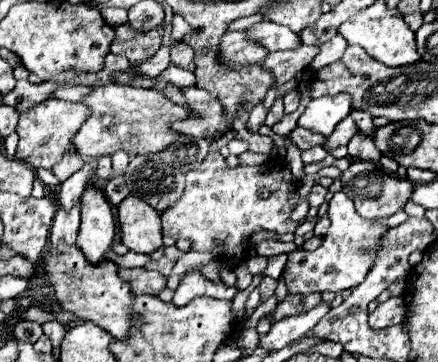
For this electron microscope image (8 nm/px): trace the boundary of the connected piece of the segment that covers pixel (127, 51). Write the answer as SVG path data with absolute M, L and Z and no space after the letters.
M124 23L116 27L110 51L126 55L130 61L144 61L158 51L160 37L162 37L162 27L156 27L148 33L136 33L130 25Z

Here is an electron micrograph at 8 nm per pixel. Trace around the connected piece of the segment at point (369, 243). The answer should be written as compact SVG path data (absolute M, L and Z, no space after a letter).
M334 193L330 199L330 229L324 235L320 247L316 251L296 249L288 255L288 271L284 273L284 283L288 293L312 293L312 291L334 291L340 293L344 289L354 289L364 281L372 261L376 261L376 253L380 251L380 237L388 231L382 221L362 219L352 205L352 199L346 193Z

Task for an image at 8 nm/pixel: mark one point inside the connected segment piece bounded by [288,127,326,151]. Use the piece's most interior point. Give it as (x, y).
(305, 139)

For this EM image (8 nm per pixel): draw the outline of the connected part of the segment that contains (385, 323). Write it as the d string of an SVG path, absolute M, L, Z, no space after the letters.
M390 297L388 301L380 303L370 315L368 315L368 325L372 329L384 329L396 323L404 323L406 319L406 303L404 297Z

